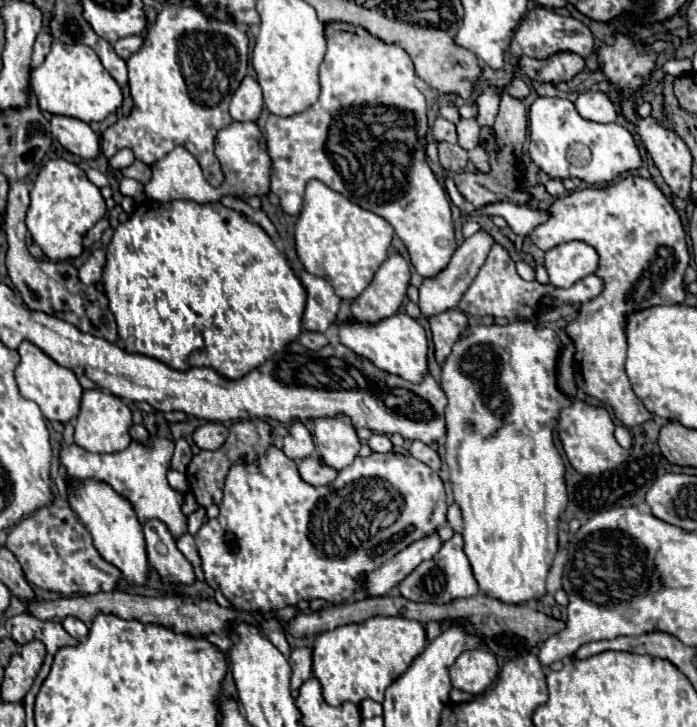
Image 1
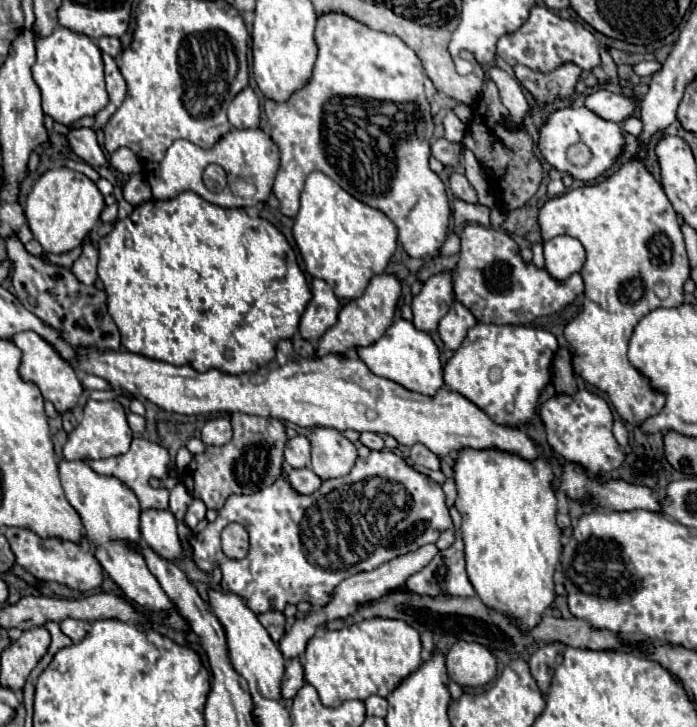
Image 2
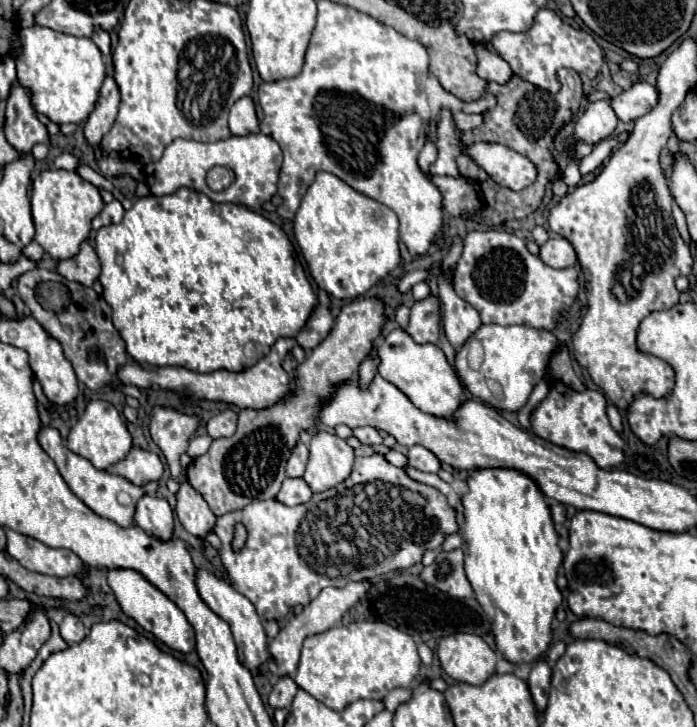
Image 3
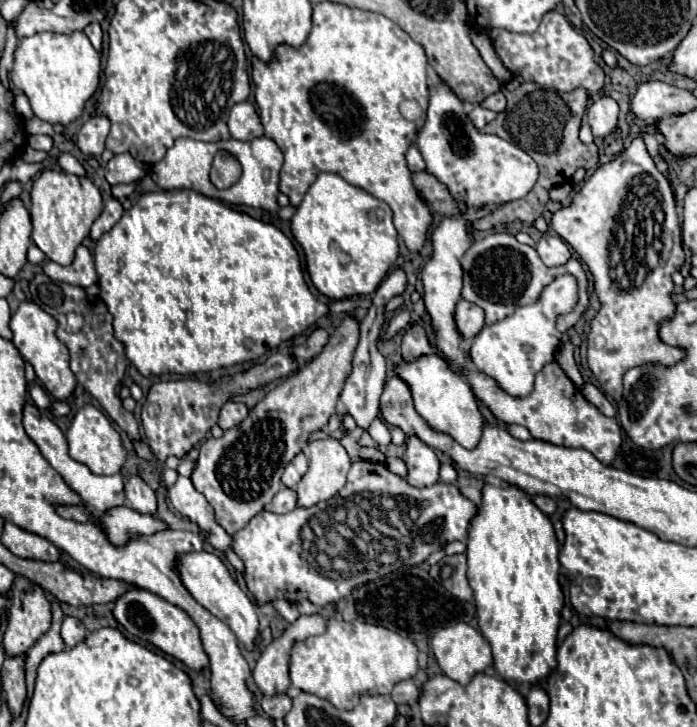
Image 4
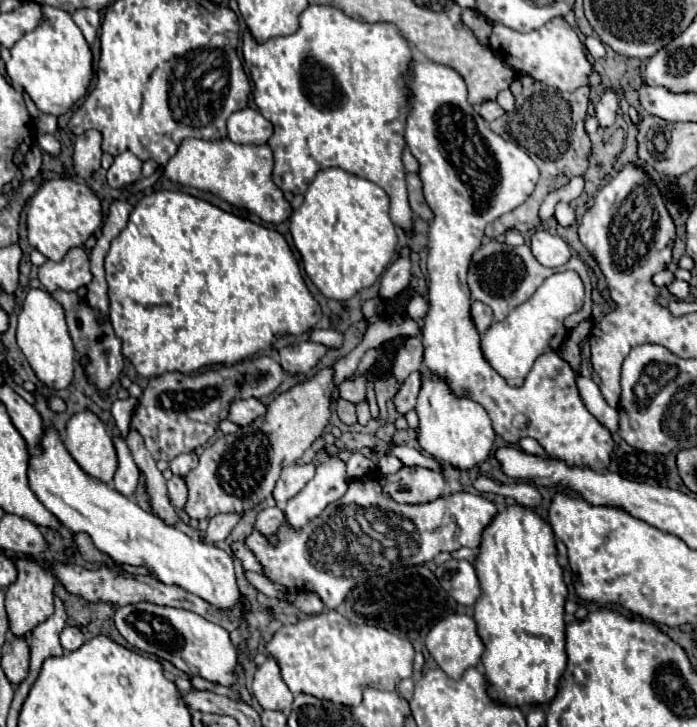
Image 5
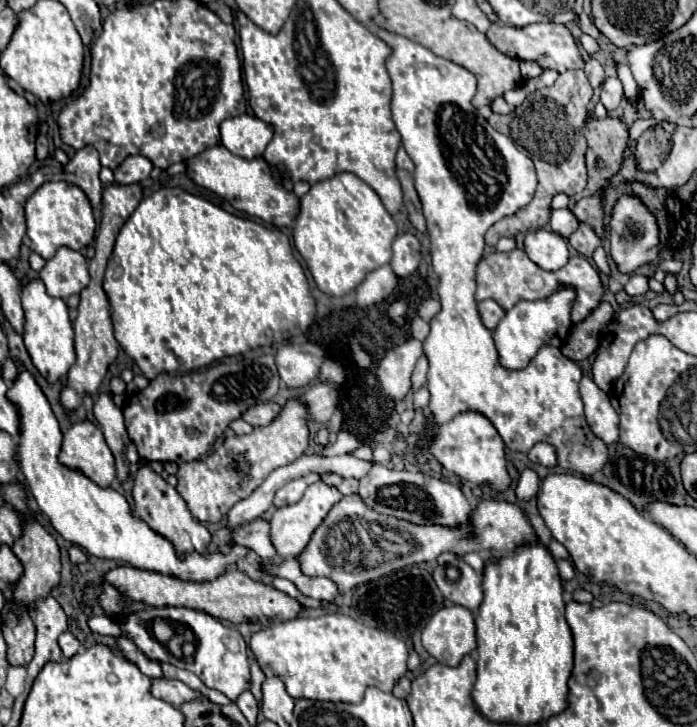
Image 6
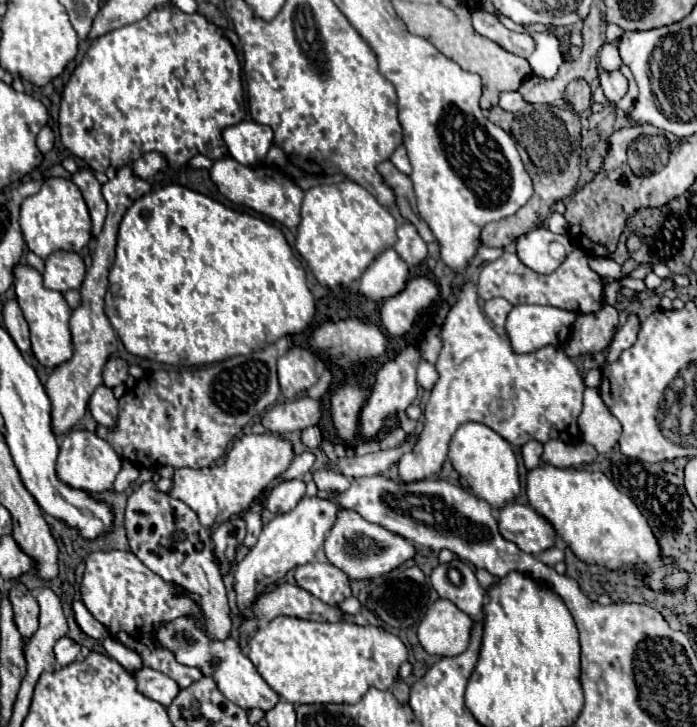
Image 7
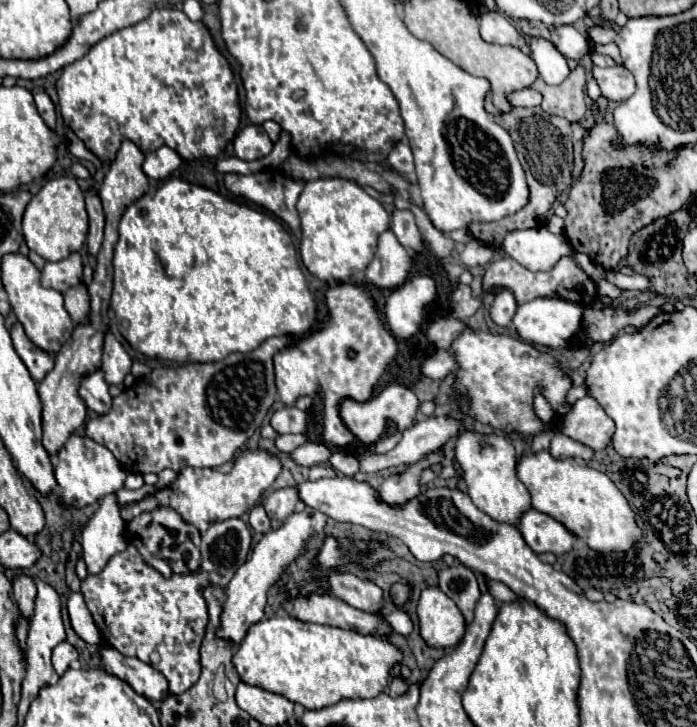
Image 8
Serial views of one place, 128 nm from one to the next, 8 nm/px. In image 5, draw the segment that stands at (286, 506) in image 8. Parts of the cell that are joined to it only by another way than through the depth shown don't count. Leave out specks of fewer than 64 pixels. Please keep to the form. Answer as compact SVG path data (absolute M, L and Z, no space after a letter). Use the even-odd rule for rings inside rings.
M312 462L306 464L292 464L284 468L280 480L276 482L276 488L272 492L276 504L286 504L290 498L294 498L308 480L316 474L316 466Z

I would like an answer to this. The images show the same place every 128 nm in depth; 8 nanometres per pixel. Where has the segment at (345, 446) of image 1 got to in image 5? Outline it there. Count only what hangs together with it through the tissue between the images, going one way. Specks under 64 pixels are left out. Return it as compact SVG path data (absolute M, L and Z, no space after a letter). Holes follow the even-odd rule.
M324 450L316 454L316 460L316 476L284 504L286 524L294 530L304 528L312 518L320 516L328 504L336 502L348 490L346 464L342 460L328 456Z

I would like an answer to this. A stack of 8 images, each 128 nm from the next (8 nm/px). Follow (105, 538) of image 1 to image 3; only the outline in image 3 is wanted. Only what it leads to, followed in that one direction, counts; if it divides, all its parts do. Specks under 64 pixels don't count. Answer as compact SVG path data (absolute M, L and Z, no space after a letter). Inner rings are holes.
M42 426L40 428L40 434L38 434L38 442L42 446L42 450L54 460L56 468L60 470L64 482L70 486L70 490L92 510L96 512L98 516L102 518L108 518L108 520L114 520L116 524L128 528L132 526L134 522L134 510L136 510L136 500L144 494L144 490L140 486L134 486L132 482L128 482L126 478L122 476L116 476L116 474L110 474L110 472L100 472L96 470L88 460L84 460L82 456L76 456L74 452L70 452L66 446L64 446L64 440L60 436L60 432L52 426ZM116 570L108 572L108 584L122 608L122 612L132 618L138 626L142 626L146 632L150 632L156 640L166 644L168 648L188 654L194 650L194 628L186 620L184 612L170 600L166 598L156 586L152 586L144 576L132 570Z

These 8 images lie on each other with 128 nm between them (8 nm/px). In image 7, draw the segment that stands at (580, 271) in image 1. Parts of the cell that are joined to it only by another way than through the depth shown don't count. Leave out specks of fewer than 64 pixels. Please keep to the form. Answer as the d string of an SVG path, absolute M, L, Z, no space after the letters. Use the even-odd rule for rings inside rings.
M534 228L516 240L518 258L538 274L554 272L562 264L564 256L568 256L572 250L574 250L574 244L568 236L554 234L548 228ZM556 244L562 246L564 252L554 256L552 246Z

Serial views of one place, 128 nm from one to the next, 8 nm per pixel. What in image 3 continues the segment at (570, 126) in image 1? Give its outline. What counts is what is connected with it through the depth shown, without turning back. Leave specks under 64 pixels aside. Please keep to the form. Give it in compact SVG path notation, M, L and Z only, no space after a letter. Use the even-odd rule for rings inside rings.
M608 100L592 102L576 122L576 138L596 144L614 132L616 122L618 118Z

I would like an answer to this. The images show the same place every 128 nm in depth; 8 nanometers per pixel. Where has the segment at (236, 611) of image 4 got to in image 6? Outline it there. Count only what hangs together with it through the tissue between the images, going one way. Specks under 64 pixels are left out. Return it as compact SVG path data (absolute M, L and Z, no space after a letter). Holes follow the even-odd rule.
M18 370L16 380L6 392L10 404L16 406L20 416L20 442L16 448L18 464L24 474L24 482L28 492L36 498L40 510L50 518L56 532L88 550L98 558L122 560L140 570L154 570L160 574L174 574L182 580L192 582L210 582L218 578L230 564L244 558L250 548L248 546L232 546L230 554L188 554L186 560L178 560L172 544L162 536L156 536L142 520L136 520L130 512L130 504L122 494L114 488L100 488L92 484L82 472L64 468L58 462L60 446L62 446L62 432L58 428L58 420L46 400L44 392L36 384L34 376L28 370Z

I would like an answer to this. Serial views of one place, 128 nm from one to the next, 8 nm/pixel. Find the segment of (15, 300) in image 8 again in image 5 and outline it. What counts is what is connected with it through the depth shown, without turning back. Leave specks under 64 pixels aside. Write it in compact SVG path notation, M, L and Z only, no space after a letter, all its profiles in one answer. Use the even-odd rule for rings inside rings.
M32 288L26 294L22 312L18 314L18 330L16 330L16 340L20 350L24 352L28 364L36 372L38 380L54 390L62 390L72 382L74 376L74 342L68 334L66 318L64 318L64 308L50 296L50 292Z

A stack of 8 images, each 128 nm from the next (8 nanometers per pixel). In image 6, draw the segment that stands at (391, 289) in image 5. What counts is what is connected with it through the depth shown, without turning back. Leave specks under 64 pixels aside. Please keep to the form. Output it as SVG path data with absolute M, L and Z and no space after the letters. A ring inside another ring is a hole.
M410 232L398 234L392 246L392 260L390 260L396 276L404 278L404 276L414 274L418 270L420 258L422 258L420 240Z

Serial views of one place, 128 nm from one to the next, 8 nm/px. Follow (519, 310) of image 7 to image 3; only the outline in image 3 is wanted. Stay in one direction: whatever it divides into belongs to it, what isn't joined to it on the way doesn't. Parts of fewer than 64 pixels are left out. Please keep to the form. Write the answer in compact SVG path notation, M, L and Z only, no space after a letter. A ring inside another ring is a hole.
M526 324L480 326L480 330L469 339L476 340L467 340L456 356L456 370L460 378L464 380L466 388L474 396L490 402L496 408L510 410L510 412L520 410L520 406L528 402L528 396L532 394L536 380L542 380L546 376L546 368L549 366L552 352L560 345L551 331L532 328ZM476 355L484 355L484 358L480 356L478 358ZM473 359L477 361L476 364L471 363ZM488 382L496 382L500 386L500 396L490 390Z

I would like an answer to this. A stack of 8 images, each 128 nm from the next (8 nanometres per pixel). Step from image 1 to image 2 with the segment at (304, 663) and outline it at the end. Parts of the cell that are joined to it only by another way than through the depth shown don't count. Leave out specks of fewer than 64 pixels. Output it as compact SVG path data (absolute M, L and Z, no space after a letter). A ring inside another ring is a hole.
M298 658L288 660L286 664L288 666L286 666L286 672L284 672L284 678L282 678L282 698L290 700L304 686L304 670L302 670Z

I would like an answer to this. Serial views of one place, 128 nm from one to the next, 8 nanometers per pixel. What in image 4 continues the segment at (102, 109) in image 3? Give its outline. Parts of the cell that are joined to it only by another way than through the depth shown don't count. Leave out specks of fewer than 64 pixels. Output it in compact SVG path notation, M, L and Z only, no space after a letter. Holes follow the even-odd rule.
M92 116L77 134L76 145L84 156L96 156L104 152L104 140L108 136L110 124L104 116Z

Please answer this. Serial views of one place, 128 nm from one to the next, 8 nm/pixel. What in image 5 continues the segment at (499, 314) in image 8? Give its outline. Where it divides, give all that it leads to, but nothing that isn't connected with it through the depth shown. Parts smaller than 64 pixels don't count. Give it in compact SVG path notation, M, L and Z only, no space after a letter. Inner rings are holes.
M472 302L472 320L474 320L478 332L484 334L494 322L492 308L488 308L484 302Z

